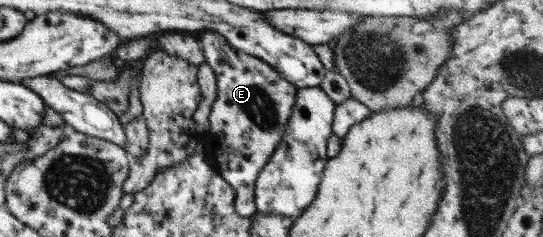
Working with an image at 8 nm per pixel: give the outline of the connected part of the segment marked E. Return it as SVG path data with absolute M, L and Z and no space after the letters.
M206 31L197 40L201 46L205 63L212 69L216 79L216 98L212 101L207 116L208 128L206 130L209 136L214 137L219 147L214 155L216 158L214 167L234 191L233 205L236 214L248 217L257 212L253 201L256 177L266 164L268 157L272 155L273 148L281 141L281 134L285 129L290 111L293 109L297 89L290 82L286 82L286 79L282 78L278 71L275 71L269 64L234 49L219 34Z

